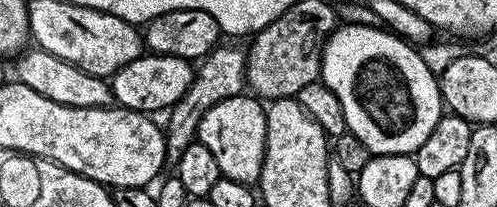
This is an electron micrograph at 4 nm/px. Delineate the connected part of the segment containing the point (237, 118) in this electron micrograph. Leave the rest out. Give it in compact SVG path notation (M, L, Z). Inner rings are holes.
M244 93L212 105L201 117L197 139L217 159L222 178L251 185L258 180L263 168L266 132L267 112L264 104L258 98Z

